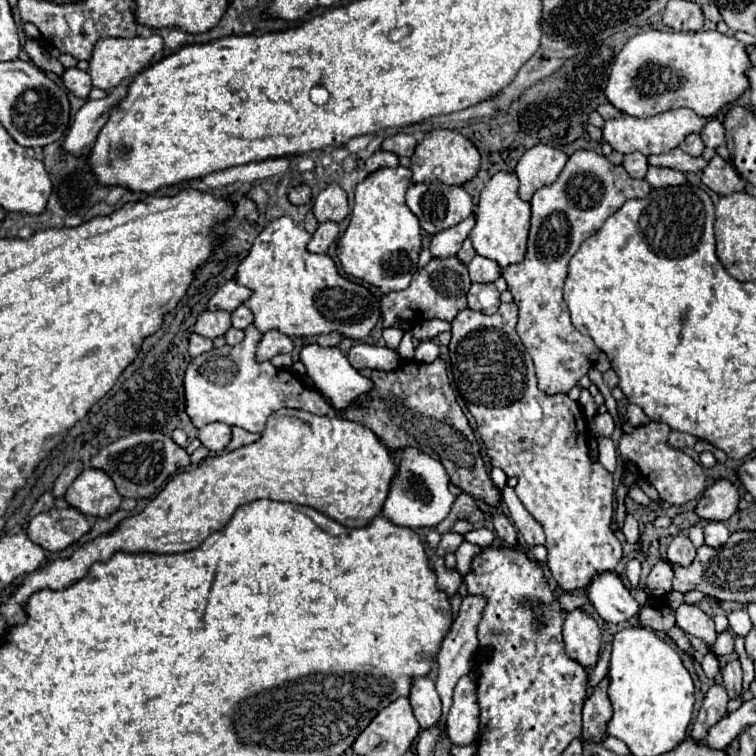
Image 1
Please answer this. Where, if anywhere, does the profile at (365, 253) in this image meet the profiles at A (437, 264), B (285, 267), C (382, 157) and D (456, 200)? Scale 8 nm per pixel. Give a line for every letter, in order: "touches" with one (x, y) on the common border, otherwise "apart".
A: touches (406, 288)
B: touches (357, 281)
C: touches (383, 167)
D: touches (412, 211)

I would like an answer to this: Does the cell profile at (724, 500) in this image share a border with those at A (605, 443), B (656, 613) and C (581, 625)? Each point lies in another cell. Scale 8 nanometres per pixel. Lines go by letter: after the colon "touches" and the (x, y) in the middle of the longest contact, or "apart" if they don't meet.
A: apart
B: apart
C: apart

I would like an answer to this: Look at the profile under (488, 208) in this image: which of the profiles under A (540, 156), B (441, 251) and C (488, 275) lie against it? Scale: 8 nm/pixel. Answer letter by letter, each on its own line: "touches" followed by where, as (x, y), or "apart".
A: touches (518, 188)
B: touches (473, 227)
C: touches (490, 259)

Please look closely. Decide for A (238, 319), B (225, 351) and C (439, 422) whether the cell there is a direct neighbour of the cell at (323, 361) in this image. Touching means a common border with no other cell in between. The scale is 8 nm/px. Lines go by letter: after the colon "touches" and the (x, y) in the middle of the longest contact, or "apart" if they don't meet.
A: apart
B: touches (319, 391)
C: touches (361, 393)

